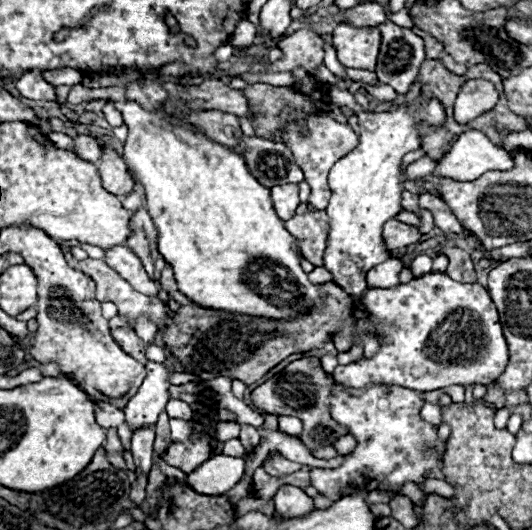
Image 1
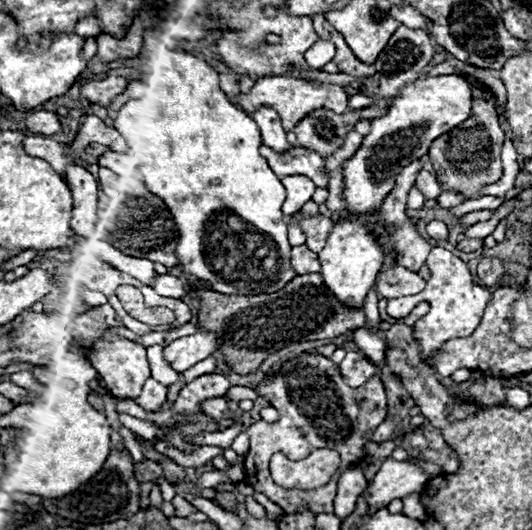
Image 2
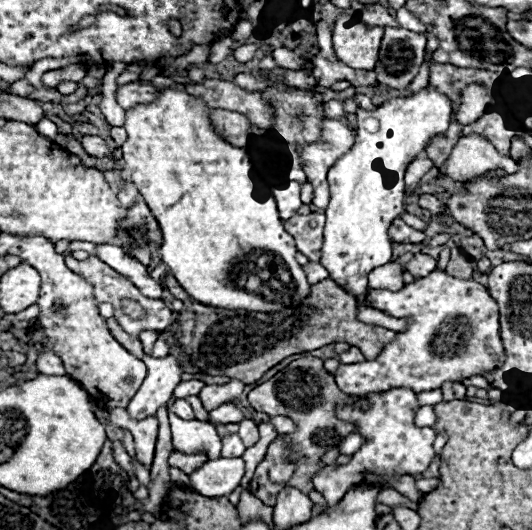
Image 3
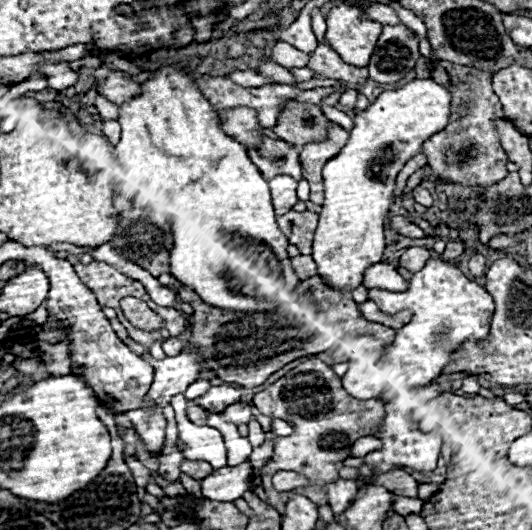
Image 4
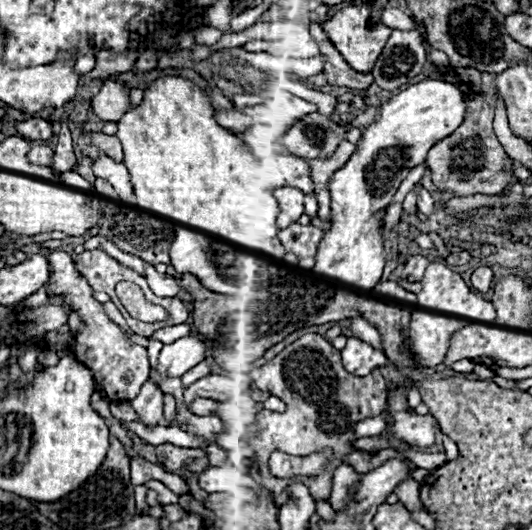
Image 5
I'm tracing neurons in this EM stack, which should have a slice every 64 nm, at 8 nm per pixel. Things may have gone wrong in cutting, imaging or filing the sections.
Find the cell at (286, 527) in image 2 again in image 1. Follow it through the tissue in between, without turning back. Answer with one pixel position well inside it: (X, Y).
(291, 501)

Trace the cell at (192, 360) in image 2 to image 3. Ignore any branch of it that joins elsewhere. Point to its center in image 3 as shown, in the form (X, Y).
(165, 373)

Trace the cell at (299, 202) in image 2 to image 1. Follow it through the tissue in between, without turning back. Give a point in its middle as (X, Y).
(286, 197)

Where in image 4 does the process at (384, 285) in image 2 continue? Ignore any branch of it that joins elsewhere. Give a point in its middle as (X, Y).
(382, 276)

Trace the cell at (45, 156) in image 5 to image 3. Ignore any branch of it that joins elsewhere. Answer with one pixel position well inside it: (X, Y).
(47, 129)

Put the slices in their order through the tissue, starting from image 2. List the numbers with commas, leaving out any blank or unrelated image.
2, 5, 4, 3, 1

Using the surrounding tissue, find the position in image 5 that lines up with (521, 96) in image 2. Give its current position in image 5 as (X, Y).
(518, 102)

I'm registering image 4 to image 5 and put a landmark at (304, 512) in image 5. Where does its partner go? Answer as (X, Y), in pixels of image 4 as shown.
(308, 527)

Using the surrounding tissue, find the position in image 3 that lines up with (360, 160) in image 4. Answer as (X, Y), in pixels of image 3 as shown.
(366, 164)

